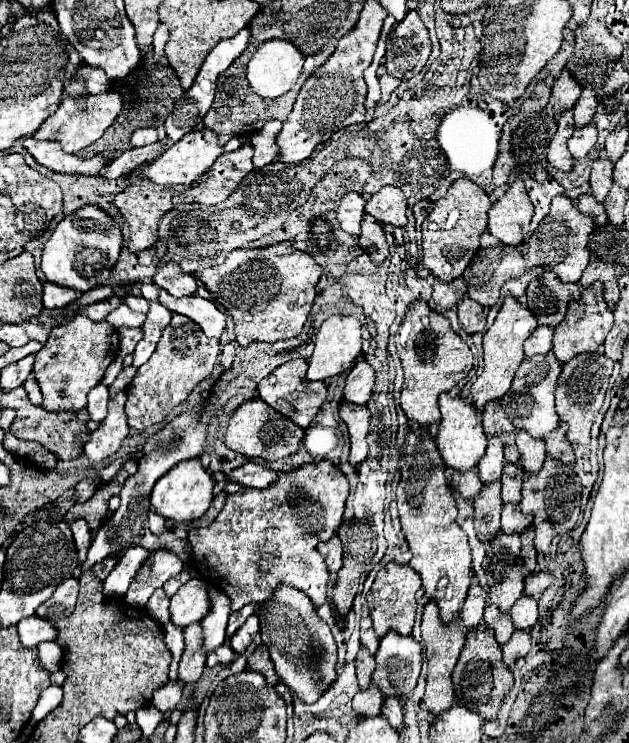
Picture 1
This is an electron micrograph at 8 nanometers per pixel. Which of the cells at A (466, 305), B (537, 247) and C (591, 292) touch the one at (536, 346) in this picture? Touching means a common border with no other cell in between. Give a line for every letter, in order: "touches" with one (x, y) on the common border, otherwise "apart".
A: apart
B: apart
C: touches (551, 339)

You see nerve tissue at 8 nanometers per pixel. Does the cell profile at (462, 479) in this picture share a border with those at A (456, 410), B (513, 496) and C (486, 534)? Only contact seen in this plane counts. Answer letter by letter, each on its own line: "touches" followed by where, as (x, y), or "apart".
A: touches (466, 471)
B: apart
C: touches (477, 494)

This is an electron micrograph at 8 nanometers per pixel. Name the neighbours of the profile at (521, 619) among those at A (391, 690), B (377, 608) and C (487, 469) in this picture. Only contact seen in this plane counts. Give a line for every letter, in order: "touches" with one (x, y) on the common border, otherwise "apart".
A: apart
B: apart
C: apart

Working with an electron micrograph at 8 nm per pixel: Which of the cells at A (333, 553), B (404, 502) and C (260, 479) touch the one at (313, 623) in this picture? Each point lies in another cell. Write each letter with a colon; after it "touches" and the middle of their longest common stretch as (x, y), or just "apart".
A: apart
B: apart
C: apart

